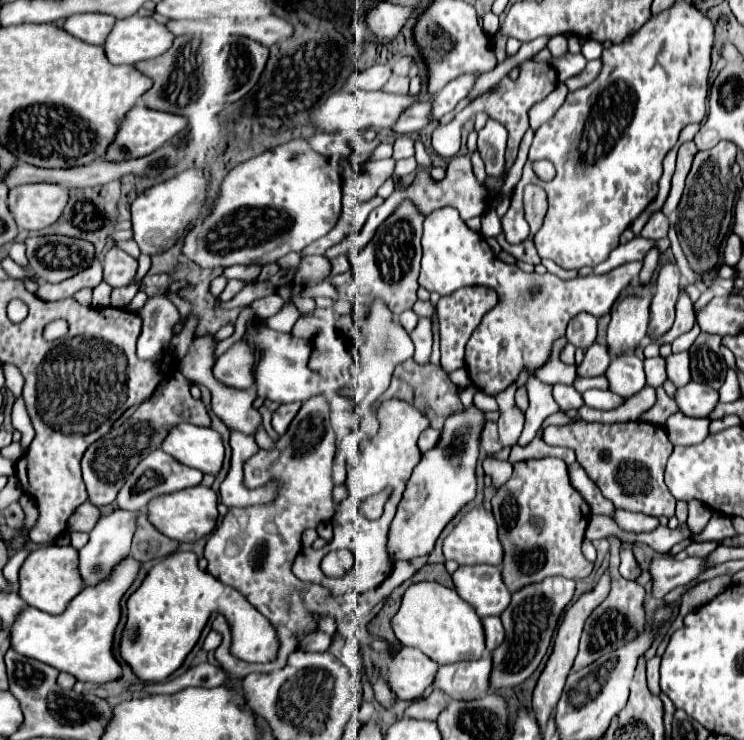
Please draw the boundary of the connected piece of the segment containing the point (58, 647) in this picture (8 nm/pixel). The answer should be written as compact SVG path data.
M134 558L122 560L104 582L82 590L58 616L26 606L8 626L10 648L22 656L36 658L60 672L68 672L82 682L110 682L120 678L122 668L112 656L112 640L116 624L120 620L120 598L130 588L138 568L140 562Z

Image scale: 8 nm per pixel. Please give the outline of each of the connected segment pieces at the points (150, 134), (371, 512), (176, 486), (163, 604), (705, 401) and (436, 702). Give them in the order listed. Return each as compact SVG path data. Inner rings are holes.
M136 104L128 110L128 116L120 122L120 128L116 130L116 140L112 140L104 160L120 162L120 160L134 160L136 156L146 156L148 152L154 152L164 142L168 142L174 134L182 132L186 128L186 124L188 124L188 120L184 116L156 112L156 110L148 110L144 104Z
M380 492L376 496L370 496L368 500L364 500L362 504L362 514L368 520L376 520L382 516L384 511L384 504L388 500L388 492Z
M154 450L152 454L148 454L138 466L136 470L130 474L128 482L124 484L124 488L120 490L116 502L122 510L130 510L130 512L144 512L146 504L160 496L160 494L168 494L168 492L176 492L188 486L198 486L202 482L202 472L180 464L178 460L174 460L172 456L168 456L164 450Z
M172 552L170 556L162 558L158 564L152 566L148 576L140 584L140 588L128 598L128 602L126 602L126 624L124 624L122 638L120 638L122 660L132 668L132 672L138 680L148 682L148 684L164 682L172 672L176 672L182 666L184 658L188 656L188 652L198 642L200 632L202 632L202 628L204 628L204 624L206 624L206 620L212 612L220 612L220 614L226 616L228 626L230 626L230 634L232 634L230 652L236 658L240 658L244 662L262 662L262 664L276 660L278 634L276 634L274 626L258 610L254 610L254 606L240 592L236 592L230 586L224 586L220 580L216 580L208 572L202 572L198 568L198 558L196 558L194 552Z
M690 380L684 388L676 388L672 400L686 416L708 416L718 402L718 392Z
M434 690L428 698L418 698L418 700L414 700L414 702L404 710L404 716L408 716L408 718L418 718L418 720L436 720L444 706L446 706L446 696L444 696L444 692Z

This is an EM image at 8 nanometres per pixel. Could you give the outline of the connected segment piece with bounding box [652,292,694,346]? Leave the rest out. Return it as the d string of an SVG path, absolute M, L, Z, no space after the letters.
M680 292L680 298L676 302L676 320L672 324L672 328L660 336L660 340L652 340L654 344L662 346L662 344L672 344L674 338L678 338L684 332L690 332L694 326L694 312L692 312L692 302L686 296L686 292Z

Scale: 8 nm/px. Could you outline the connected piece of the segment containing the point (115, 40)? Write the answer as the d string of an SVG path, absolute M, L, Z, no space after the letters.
M128 16L116 20L108 40L104 40L104 52L110 64L134 64L160 56L172 46L174 36L164 24L146 16Z

